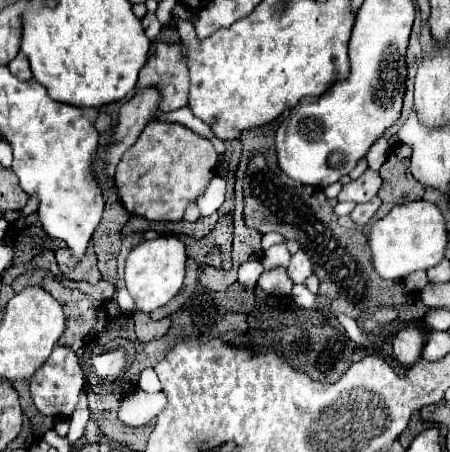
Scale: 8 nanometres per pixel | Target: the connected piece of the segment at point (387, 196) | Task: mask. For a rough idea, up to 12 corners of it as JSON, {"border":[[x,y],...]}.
{"border":[[390,155],[374,219],[394,205],[422,199],[424,187],[410,175],[410,161]]}

